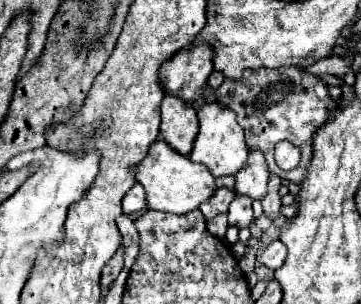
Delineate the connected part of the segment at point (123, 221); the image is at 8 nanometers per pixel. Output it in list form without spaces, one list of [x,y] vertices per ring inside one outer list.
[[[120,215],[116,219],[116,225],[122,233],[122,245],[126,247],[126,255],[124,255],[124,267],[130,269],[132,263],[136,261],[138,257],[138,251],[140,251],[140,241],[138,241],[138,231],[136,231],[136,225],[134,221],[128,217],[128,215]]]

